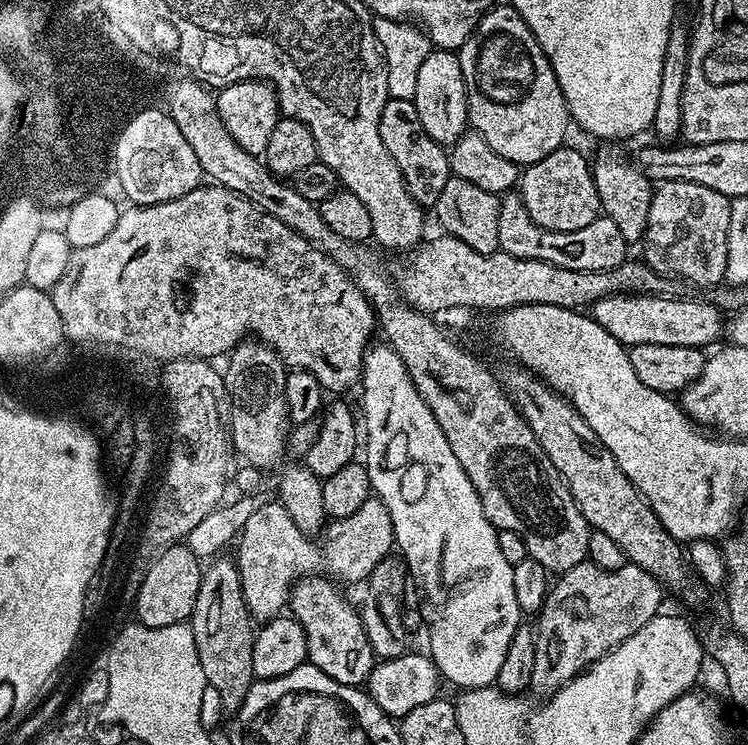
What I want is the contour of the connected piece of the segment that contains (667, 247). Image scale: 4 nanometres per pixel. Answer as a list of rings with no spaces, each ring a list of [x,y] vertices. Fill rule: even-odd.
[[[666,181],[655,185],[650,202],[650,218],[642,247],[642,259],[660,276],[685,280],[711,290],[726,280],[726,238],[730,238],[732,200],[698,182]]]

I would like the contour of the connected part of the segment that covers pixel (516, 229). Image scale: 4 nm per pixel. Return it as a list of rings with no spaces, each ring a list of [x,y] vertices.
[[[519,191],[503,193],[500,196],[498,210],[498,242],[500,251],[514,258],[530,258],[550,262],[550,266],[562,266],[566,270],[610,270],[623,264],[630,256],[630,245],[618,226],[610,222],[610,218],[601,214],[590,226],[582,226],[582,230],[573,232],[555,232],[538,226],[526,214],[526,206],[522,202]]]

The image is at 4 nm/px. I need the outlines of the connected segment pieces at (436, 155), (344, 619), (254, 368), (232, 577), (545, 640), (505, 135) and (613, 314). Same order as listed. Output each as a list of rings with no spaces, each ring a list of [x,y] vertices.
[[[389,99],[388,105],[382,110],[380,133],[384,145],[390,150],[390,154],[396,159],[396,165],[402,170],[410,194],[421,206],[434,206],[438,202],[438,194],[442,194],[442,186],[446,186],[450,175],[448,152],[445,145],[430,138],[430,134],[422,130],[415,100]]]
[[[320,574],[302,576],[292,585],[287,607],[302,626],[302,634],[306,634],[307,663],[334,678],[334,682],[360,686],[372,672],[374,653],[364,629],[363,615],[357,605],[355,608],[350,601],[344,600],[335,586],[331,579]]]
[[[245,338],[232,349],[227,357],[228,369],[223,369],[224,391],[232,395],[235,405],[235,413],[230,419],[230,431],[232,434],[232,447],[237,453],[245,456],[251,467],[267,470],[276,459],[285,455],[285,441],[288,439],[290,429],[290,413],[286,402],[286,378],[288,372],[286,365],[280,360],[279,354],[263,340]]]
[[[226,554],[217,555],[201,571],[198,596],[188,625],[194,635],[198,662],[202,662],[202,674],[206,674],[209,688],[218,690],[225,713],[239,712],[254,683],[255,627],[248,604],[244,600],[240,571],[233,557],[226,557]]]
[[[587,560],[561,573],[557,580],[557,583],[555,581],[551,585],[547,602],[538,614],[538,622],[536,621],[534,674],[530,688],[540,698],[553,695],[574,677],[588,671],[605,653],[642,630],[642,626],[646,626],[646,622],[653,620],[661,611],[660,603],[666,597],[664,585],[637,564],[627,563],[616,571],[606,571]]]
[[[504,2],[497,8],[489,7],[478,26],[466,38],[466,42],[458,49],[466,98],[468,99],[468,123],[486,143],[502,158],[510,158],[510,162],[527,166],[546,158],[555,148],[565,143],[564,135],[570,129],[570,117],[566,98],[562,94],[562,86],[558,86],[558,78],[530,26],[514,10],[511,3]]]
[[[621,294],[618,296],[607,296],[591,305],[590,315],[596,319],[598,326],[610,330],[618,342],[626,346],[633,344],[657,344],[658,346],[690,346],[701,350],[707,349],[707,344],[715,342],[725,331],[726,324],[722,317],[721,309],[715,304],[704,300],[668,300],[664,294]]]

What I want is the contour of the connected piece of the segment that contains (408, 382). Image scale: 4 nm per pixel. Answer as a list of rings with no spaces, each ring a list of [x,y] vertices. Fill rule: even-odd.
[[[373,343],[364,353],[362,463],[370,474],[373,493],[390,510],[392,539],[398,552],[400,548],[407,575],[424,595],[420,612],[428,623],[427,651],[432,661],[441,677],[457,684],[457,689],[486,688],[495,685],[510,638],[514,638],[514,630],[522,622],[518,598],[514,595],[514,570],[498,547],[498,529],[486,518],[482,498],[478,498],[478,490],[466,478],[466,470],[462,470],[458,458],[454,458],[454,450],[450,450],[438,418],[430,414],[430,406],[418,394],[402,358],[387,343],[379,343]]]

